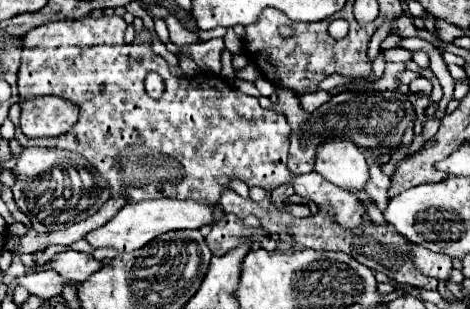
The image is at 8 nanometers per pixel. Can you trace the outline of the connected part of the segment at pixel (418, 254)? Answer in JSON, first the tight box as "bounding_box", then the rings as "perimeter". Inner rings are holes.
{"bounding_box":[410,243,452,281],"perimeter":[[[410,243],[412,245],[412,257],[416,261],[416,267],[428,275],[434,277],[438,281],[448,281],[450,273],[452,273],[452,259],[444,257],[442,253],[428,253],[428,249],[420,249],[420,245]]]}

